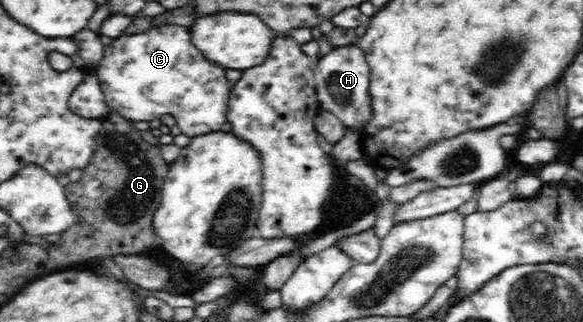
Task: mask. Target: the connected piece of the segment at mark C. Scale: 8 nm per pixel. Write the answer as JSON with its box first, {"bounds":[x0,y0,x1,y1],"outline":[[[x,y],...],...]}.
{"bounds":[92,24,233,138],"outline":[[[165,24],[135,35],[114,38],[105,47],[102,60],[92,69],[101,84],[104,101],[122,118],[150,122],[169,114],[175,118],[180,133],[189,138],[221,131],[227,120],[228,102],[233,84],[225,76],[225,68],[209,61],[190,41],[190,28]]]}

